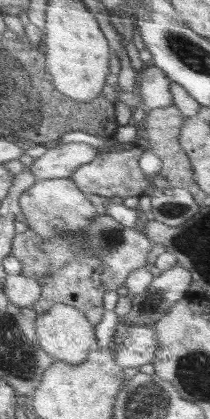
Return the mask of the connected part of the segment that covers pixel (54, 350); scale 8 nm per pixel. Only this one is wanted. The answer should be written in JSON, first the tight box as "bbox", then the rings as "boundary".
{"bbox":[35,305,99,365],"boundary":[[[57,305],[48,314],[41,315],[35,321],[37,331],[40,332],[38,336],[41,338],[41,347],[52,354],[57,361],[78,365],[87,360],[89,353],[99,349],[95,323],[75,306]]]}

